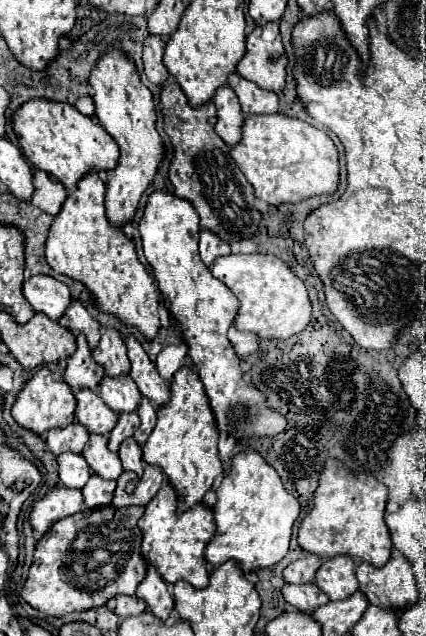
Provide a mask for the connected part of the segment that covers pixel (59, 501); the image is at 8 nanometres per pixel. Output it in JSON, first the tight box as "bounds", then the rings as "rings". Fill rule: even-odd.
{"bounds":[29,486,83,534],"rings":[[[55,486],[33,506],[29,514],[29,524],[33,532],[45,534],[57,520],[73,516],[81,510],[83,510],[81,490],[65,490],[65,486]]]}

